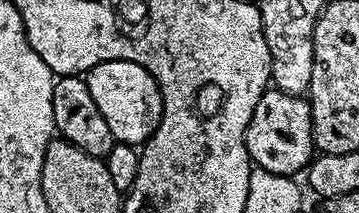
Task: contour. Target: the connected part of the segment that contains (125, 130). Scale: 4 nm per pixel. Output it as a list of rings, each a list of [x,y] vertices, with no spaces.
[[[122,59],[103,61],[87,72],[84,81],[87,89],[91,89],[91,98],[95,100],[99,113],[103,113],[116,142],[144,145],[152,137],[161,120],[163,101],[155,77],[151,77],[143,65]]]

